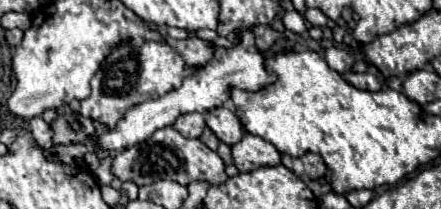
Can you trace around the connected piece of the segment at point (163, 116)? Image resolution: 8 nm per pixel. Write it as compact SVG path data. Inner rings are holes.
M246 46L218 48L214 52L214 58L202 70L198 70L198 74L190 74L190 78L186 78L184 84L178 90L168 92L162 98L148 100L148 102L142 102L138 106L132 106L126 112L126 116L118 122L118 128L114 132L106 130L98 138L98 142L100 142L100 146L104 146L112 152L120 150L120 148L126 148L126 146L134 146L134 144L144 142L146 138L150 138L156 130L170 126L180 114L206 112L206 110L222 106L230 98L230 88L256 92L256 90L268 86L274 80L276 80L276 76L266 66L266 54L260 52L258 48L254 48L254 50L250 50L250 46L248 48Z

